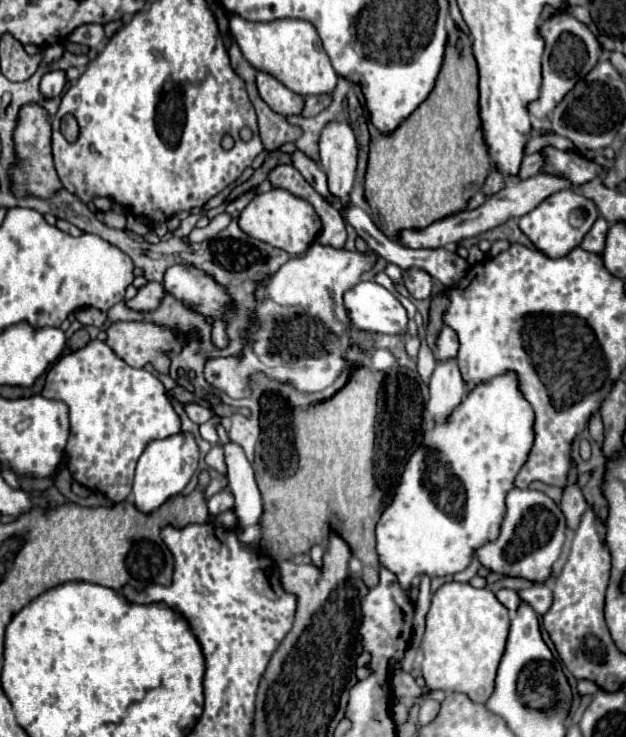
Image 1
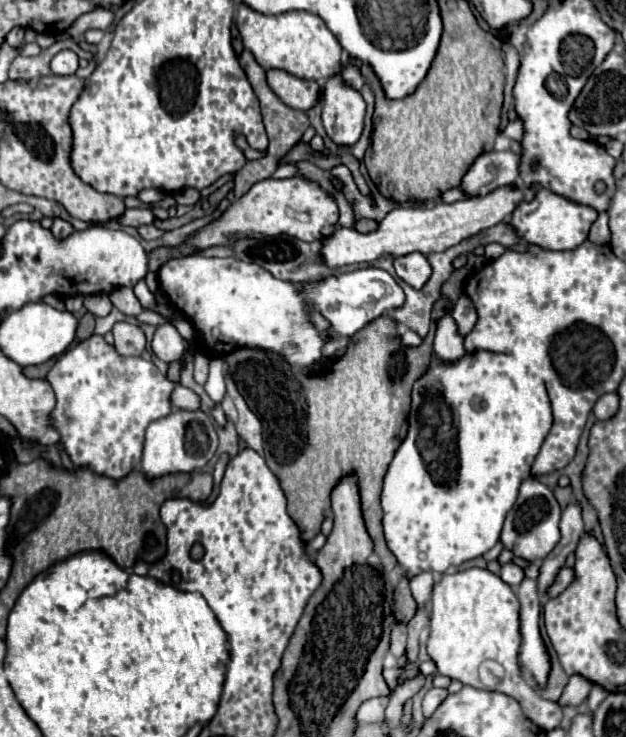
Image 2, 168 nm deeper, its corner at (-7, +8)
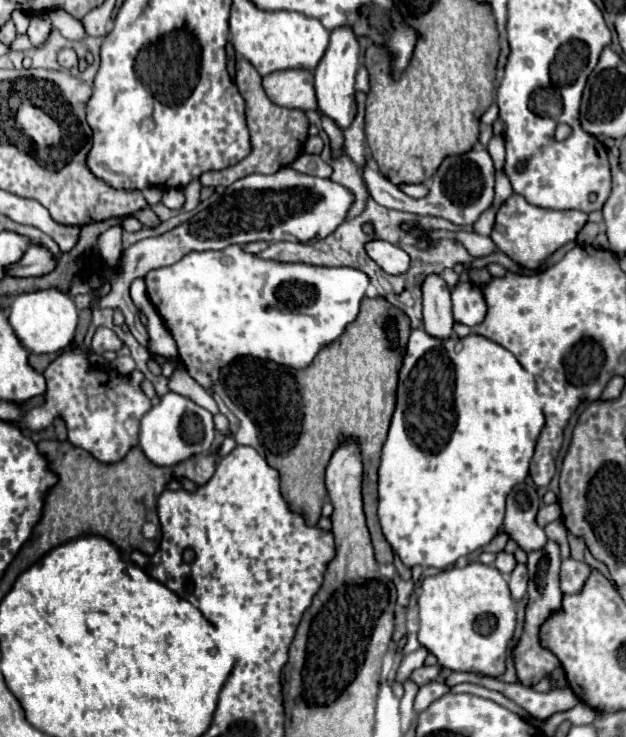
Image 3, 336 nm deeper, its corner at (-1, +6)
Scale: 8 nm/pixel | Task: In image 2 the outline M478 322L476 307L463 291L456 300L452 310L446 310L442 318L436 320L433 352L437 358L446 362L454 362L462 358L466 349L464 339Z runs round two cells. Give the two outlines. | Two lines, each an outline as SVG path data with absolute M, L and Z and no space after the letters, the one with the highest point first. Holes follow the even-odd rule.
M464 291L458 296L451 313L458 325L458 333L460 333L462 337L469 334L478 322L476 307L474 307L472 299L469 298Z
M446 310L444 316L436 320L436 333L433 342L433 352L436 353L437 358L446 362L459 360L465 354L464 339L458 333L458 325L451 310Z

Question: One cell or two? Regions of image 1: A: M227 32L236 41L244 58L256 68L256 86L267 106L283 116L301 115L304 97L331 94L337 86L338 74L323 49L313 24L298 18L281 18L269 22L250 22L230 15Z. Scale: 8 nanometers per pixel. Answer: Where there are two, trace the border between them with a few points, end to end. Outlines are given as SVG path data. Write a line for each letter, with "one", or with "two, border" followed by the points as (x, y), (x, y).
A: two, border (258, 71), (270, 73), (286, 87), (304, 96)

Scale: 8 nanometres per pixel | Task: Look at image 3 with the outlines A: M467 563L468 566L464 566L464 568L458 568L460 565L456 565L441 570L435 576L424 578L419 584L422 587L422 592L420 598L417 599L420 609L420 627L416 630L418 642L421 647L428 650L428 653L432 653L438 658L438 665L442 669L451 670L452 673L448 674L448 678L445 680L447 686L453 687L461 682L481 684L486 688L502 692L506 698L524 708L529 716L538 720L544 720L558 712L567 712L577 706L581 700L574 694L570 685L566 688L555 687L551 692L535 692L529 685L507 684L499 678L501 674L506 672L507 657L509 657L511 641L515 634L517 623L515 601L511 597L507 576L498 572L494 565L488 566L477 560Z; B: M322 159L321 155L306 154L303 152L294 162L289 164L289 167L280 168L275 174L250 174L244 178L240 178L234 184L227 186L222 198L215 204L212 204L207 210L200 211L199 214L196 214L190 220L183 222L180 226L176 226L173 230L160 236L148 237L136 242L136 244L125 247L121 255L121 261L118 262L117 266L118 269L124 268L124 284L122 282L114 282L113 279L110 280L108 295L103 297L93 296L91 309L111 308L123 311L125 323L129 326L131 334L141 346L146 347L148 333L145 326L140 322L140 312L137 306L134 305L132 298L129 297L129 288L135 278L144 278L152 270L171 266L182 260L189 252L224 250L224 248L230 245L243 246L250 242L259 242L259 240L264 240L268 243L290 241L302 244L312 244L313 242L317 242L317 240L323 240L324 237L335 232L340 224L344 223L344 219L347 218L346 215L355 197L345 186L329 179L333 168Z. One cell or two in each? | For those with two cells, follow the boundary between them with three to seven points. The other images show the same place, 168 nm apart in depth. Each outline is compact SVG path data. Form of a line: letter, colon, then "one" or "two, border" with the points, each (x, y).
A: two, border (452, 672), (466, 671), (498, 677)
B: two, border (288, 167), (304, 173), (328, 178)

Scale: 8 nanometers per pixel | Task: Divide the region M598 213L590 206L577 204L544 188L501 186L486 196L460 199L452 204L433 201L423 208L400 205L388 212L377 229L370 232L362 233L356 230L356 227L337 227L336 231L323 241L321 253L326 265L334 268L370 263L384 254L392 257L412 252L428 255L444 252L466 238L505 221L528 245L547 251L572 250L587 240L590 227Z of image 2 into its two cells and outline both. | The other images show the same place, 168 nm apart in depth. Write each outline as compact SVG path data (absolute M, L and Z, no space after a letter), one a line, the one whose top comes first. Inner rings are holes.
M509 185L501 186L486 196L460 199L452 204L433 201L423 208L407 208L400 205L388 212L376 230L362 233L356 230L356 227L337 227L336 231L323 241L321 253L326 265L336 268L370 263L384 254L396 257L412 252L424 255L444 252L484 229L507 221L520 202L534 198L536 190L537 187L525 188L520 185L514 188Z
M537 188L532 200L520 202L516 206L507 224L528 245L538 246L547 251L564 251L572 250L587 240L590 227L594 224L598 213L590 206L577 204L550 190Z

